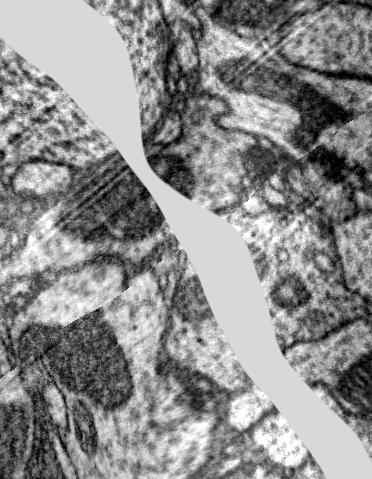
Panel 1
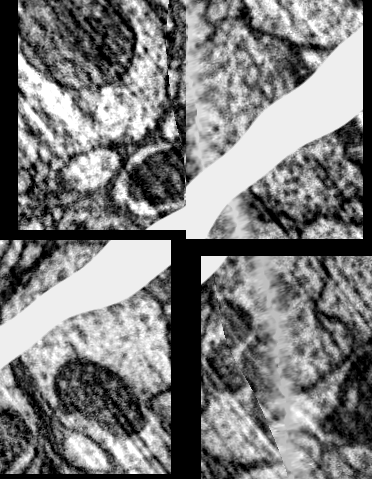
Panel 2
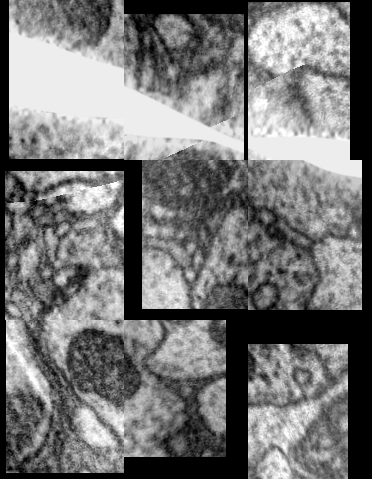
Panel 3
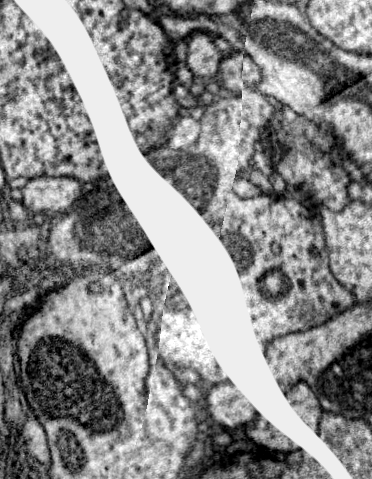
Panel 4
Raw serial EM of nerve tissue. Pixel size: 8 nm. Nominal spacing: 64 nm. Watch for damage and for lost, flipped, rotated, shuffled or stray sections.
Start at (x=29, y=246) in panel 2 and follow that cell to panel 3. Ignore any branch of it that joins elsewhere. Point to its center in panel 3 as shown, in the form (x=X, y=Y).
(x=63, y=279)

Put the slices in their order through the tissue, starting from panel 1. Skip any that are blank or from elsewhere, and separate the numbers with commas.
1, 4, 3, 2

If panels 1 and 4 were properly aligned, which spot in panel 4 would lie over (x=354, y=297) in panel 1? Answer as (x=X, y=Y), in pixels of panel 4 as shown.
(x=343, y=287)

